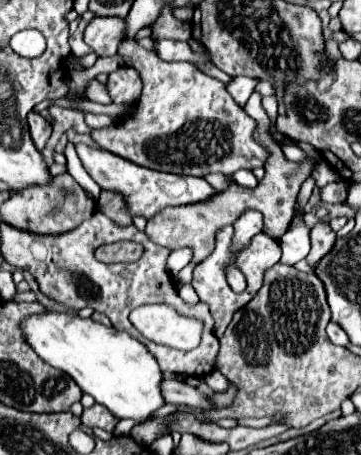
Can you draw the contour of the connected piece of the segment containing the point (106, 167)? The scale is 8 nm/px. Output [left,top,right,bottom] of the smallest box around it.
[75,143,215,219]

